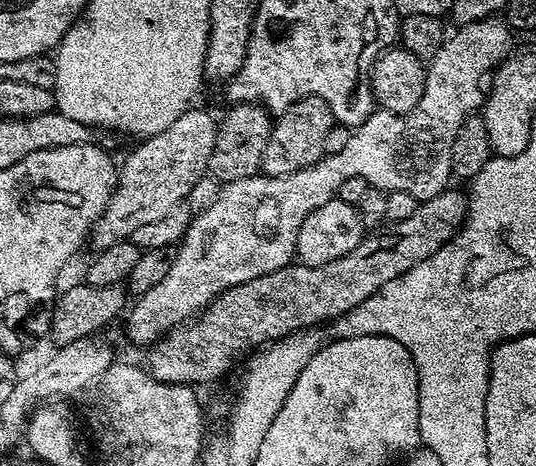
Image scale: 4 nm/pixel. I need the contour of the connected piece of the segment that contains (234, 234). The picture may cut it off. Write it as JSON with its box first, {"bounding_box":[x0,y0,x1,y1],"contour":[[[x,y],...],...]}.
{"bounding_box":[127,18,514,349],"contour":[[[503,18],[479,19],[457,26],[455,30],[453,35],[451,32],[445,38],[442,49],[438,49],[438,53],[431,59],[422,101],[418,101],[418,105],[414,105],[410,113],[395,115],[389,111],[373,110],[372,116],[349,134],[346,145],[340,152],[325,155],[306,169],[285,175],[257,173],[242,181],[223,184],[214,205],[199,212],[188,226],[188,232],[175,248],[166,277],[162,277],[162,281],[158,281],[154,289],[146,289],[146,293],[133,302],[136,304],[131,304],[127,312],[129,341],[137,343],[141,349],[147,348],[160,336],[167,335],[173,327],[195,319],[226,289],[287,267],[296,259],[298,229],[302,229],[302,221],[306,221],[306,217],[310,217],[314,209],[322,209],[326,201],[337,198],[342,189],[342,181],[347,181],[350,177],[362,177],[362,181],[366,181],[369,187],[376,187],[380,191],[405,191],[417,201],[429,199],[446,190],[449,186],[448,179],[453,178],[450,149],[454,149],[454,137],[458,137],[462,121],[483,108],[488,89],[492,86],[492,76],[514,50],[513,28]]]}

